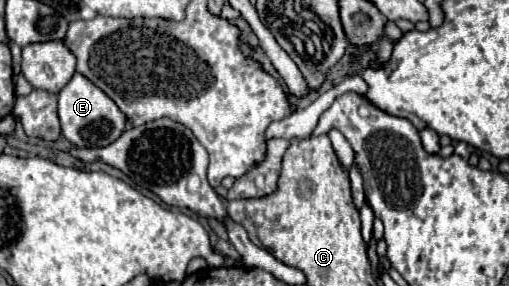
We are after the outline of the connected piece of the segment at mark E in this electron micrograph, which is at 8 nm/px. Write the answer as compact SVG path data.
M78 72L58 94L58 116L62 122L64 138L78 148L108 146L114 140L118 140L118 136L124 132L126 126L126 116L120 112L114 100L110 100L98 86L94 86L88 78L84 78Z

